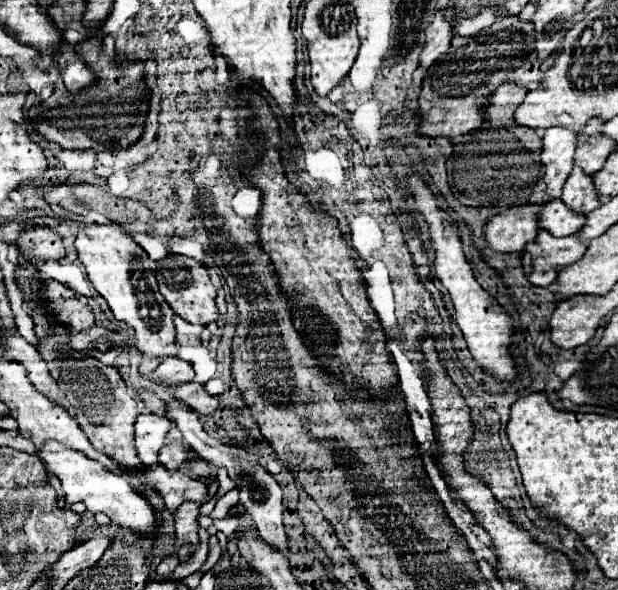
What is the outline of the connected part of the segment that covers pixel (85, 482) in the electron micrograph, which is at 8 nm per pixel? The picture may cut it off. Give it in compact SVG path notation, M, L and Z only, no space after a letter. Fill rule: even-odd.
M46 441L36 451L38 451L38 457L42 459L44 467L60 479L60 483L66 491L66 509L72 503L82 501L88 507L88 511L92 511L92 513L104 511L110 517L112 525L116 525L116 527L128 527L128 529L140 531L140 533L154 531L156 519L154 519L154 511L152 511L150 503L142 495L132 491L132 485L124 477L112 473L102 463L98 463L98 461L86 457L84 453L74 451L58 441Z

